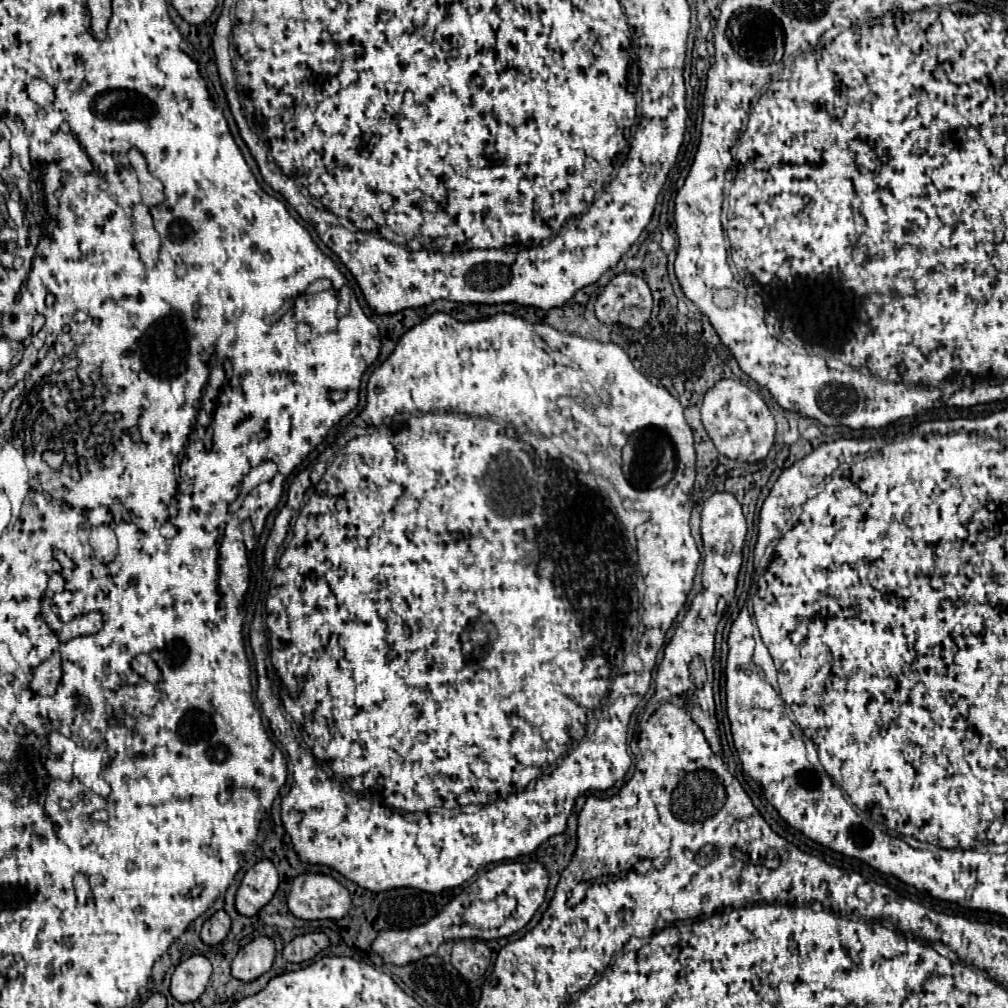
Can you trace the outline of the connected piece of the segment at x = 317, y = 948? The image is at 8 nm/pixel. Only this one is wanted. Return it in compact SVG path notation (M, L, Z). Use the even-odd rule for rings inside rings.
M303 934L293 938L283 948L283 958L293 964L303 964L313 960L327 946L329 946L329 938L325 934Z

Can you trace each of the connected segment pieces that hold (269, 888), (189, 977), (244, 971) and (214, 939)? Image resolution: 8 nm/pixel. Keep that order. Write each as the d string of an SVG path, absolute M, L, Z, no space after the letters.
M271 860L257 862L247 870L235 898L235 908L241 916L255 916L275 894L279 884L277 870Z
M191 956L181 962L171 978L171 996L185 1004L199 1000L211 978L211 964L205 956Z
M261 936L239 950L231 962L231 974L241 982L253 982L273 966L273 960L275 944L269 938Z
M219 910L219 912L215 912L215 914L203 924L201 940L203 940L207 946L217 946L217 944L229 934L229 928L231 928L229 916L227 916L223 910Z

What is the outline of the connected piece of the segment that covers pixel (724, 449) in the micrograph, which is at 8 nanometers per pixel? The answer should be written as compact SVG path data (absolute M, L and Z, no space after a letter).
M721 380L707 390L701 406L701 420L717 452L731 460L759 462L769 454L773 446L775 436L773 414L769 412L763 398L739 380Z

